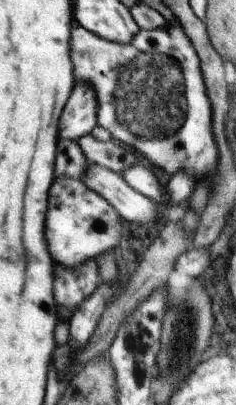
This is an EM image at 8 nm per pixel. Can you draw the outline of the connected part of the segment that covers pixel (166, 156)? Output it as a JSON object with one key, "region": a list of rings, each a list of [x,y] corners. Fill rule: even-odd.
{"region":[[[169,23],[169,28],[140,30],[130,44],[120,44],[111,43],[106,39],[97,37],[93,35],[93,33],[85,31],[83,27],[75,27],[75,29],[71,31],[71,59],[73,59],[73,67],[75,67],[75,77],[93,86],[93,89],[96,91],[98,97],[97,126],[107,129],[111,137],[119,139],[121,143],[131,145],[131,147],[136,150],[136,153],[151,155],[152,161],[155,163],[154,169],[165,169],[171,176],[179,172],[185,172],[196,178],[195,181],[213,178],[213,187],[215,187],[215,177],[218,175],[220,153],[216,144],[216,135],[213,131],[212,107],[207,93],[204,75],[202,74],[199,56],[195,53],[193,44],[186,36],[183,28],[177,28]]]}

